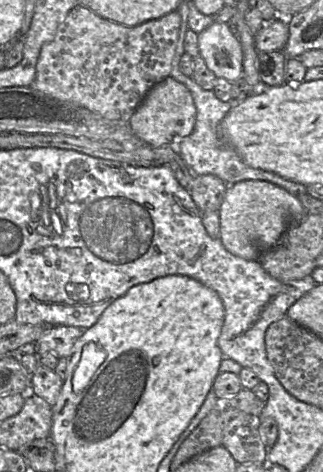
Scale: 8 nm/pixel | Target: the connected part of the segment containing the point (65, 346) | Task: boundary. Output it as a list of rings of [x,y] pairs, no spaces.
[[[74,326],[49,327],[35,342],[36,355],[54,354],[57,358],[69,357],[74,344],[82,336],[84,330]]]

